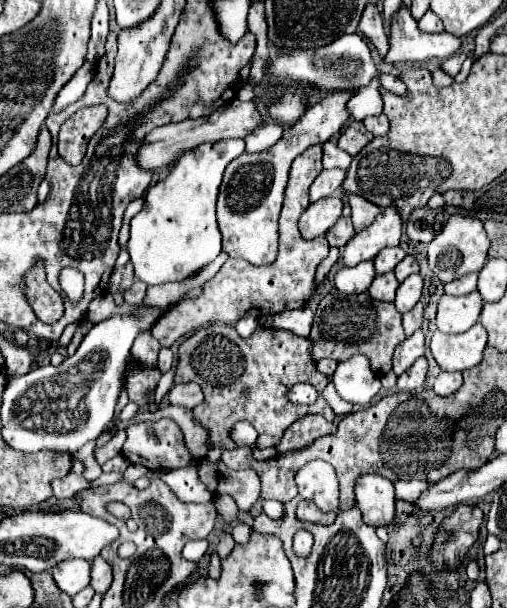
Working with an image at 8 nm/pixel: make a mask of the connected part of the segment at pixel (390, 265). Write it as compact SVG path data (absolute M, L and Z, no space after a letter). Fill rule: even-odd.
M386 247L384 251L378 253L378 257L374 259L374 265L376 265L376 273L382 275L382 273L388 273L392 271L402 259L406 257L406 253L400 249L400 247Z

